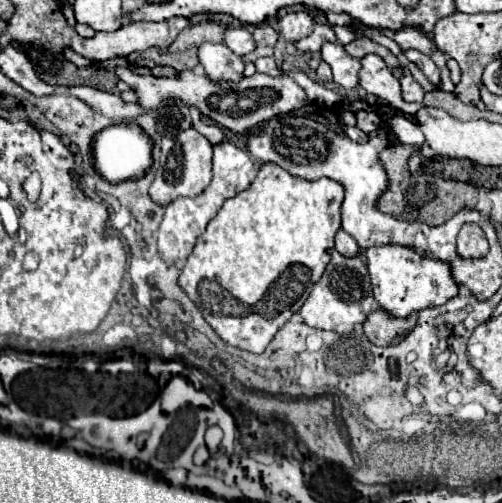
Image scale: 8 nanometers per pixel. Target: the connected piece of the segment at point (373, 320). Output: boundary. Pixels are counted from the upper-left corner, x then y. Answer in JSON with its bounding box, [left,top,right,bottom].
[363,310,417,346]

